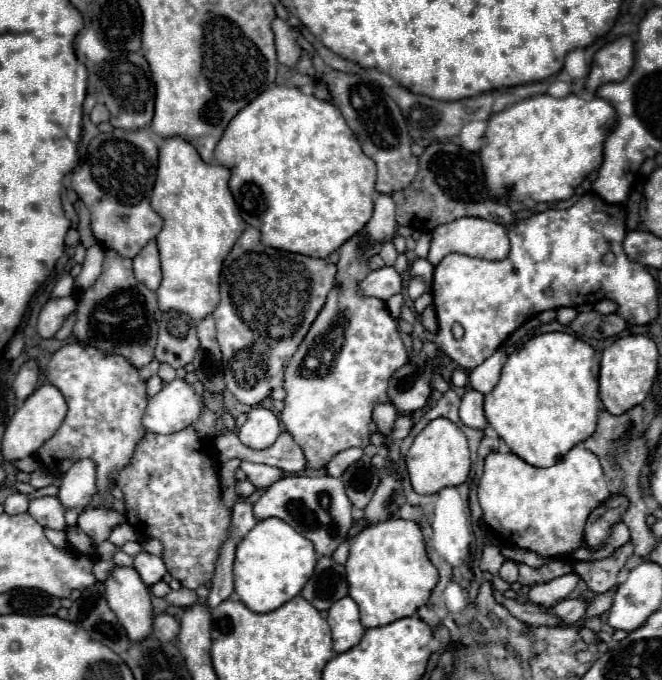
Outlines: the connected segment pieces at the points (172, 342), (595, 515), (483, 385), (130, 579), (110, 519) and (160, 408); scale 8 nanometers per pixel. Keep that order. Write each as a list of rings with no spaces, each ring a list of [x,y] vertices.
[[[190,332],[184,340],[178,340],[174,336],[158,336],[156,360],[166,362],[174,368],[182,368],[194,360],[198,346],[200,342],[198,342],[196,332]]]
[[[608,498],[606,504],[602,504],[600,508],[596,508],[588,520],[586,526],[586,544],[592,548],[598,548],[610,534],[612,524],[616,524],[620,518],[618,514],[622,514],[622,506],[626,506],[626,502],[622,502],[622,498]]]
[[[500,346],[490,358],[486,358],[480,366],[470,372],[470,386],[482,394],[488,394],[502,372],[502,364],[506,362],[506,346]]]
[[[114,566],[104,580],[108,606],[114,610],[130,640],[142,640],[152,632],[150,590],[134,566]]]
[[[90,508],[90,510],[84,510],[78,518],[78,528],[84,530],[94,542],[104,542],[112,528],[116,526],[116,520],[114,520],[114,514],[106,508]]]
[[[172,380],[148,400],[142,424],[154,434],[174,434],[192,426],[202,412],[202,396],[186,380]]]

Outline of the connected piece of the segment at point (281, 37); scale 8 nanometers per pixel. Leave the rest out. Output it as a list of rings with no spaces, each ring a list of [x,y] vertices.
[[[276,18],[276,20],[272,22],[272,30],[274,30],[274,34],[276,34],[278,62],[284,64],[284,66],[288,66],[288,68],[294,68],[294,66],[300,62],[300,58],[302,58],[302,48],[300,48],[300,44],[296,42],[296,34],[294,34],[292,28],[290,28],[284,20],[280,20],[280,18]]]

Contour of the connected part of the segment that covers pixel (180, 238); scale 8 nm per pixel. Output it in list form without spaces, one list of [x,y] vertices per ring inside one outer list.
[[[182,136],[164,138],[160,144],[152,208],[164,220],[164,228],[156,236],[164,274],[156,292],[162,312],[178,310],[192,320],[202,320],[218,306],[222,262],[246,228],[228,188],[228,180],[230,170],[226,166],[204,162],[198,150]]]

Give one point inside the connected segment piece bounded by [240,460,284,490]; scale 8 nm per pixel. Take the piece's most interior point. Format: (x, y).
(262, 476)

